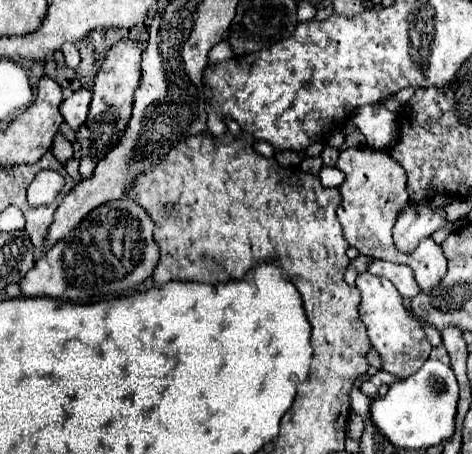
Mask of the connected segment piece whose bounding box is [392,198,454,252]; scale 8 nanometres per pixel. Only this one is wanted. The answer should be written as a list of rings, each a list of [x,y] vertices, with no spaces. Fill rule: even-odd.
[[[430,198],[424,200],[410,200],[396,218],[392,228],[394,244],[402,252],[412,252],[418,242],[440,228],[454,228],[454,222],[446,220],[444,208],[430,206]]]

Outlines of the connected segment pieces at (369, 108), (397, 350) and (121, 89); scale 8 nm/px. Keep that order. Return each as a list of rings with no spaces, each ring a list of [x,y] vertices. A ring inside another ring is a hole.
[[[366,104],[358,108],[352,122],[364,134],[366,144],[376,150],[388,150],[398,136],[396,114],[386,110],[382,104]]]
[[[362,272],[356,278],[356,288],[360,290],[360,296],[362,296],[360,306],[358,306],[360,318],[366,326],[372,346],[382,356],[384,370],[394,374],[400,380],[418,372],[418,368],[422,368],[422,364],[428,360],[432,346],[426,340],[420,322],[406,310],[404,300],[398,294],[398,290],[394,288],[394,284],[388,278],[380,278],[370,272]]]
[[[126,40],[116,42],[116,46],[112,46],[112,50],[108,52],[98,76],[94,78],[90,114],[76,132],[76,142],[80,144],[80,154],[82,154],[80,158],[82,178],[92,176],[98,160],[102,160],[102,156],[106,156],[106,152],[110,152],[110,148],[118,144],[122,132],[126,130],[134,104],[134,90],[138,88],[140,80],[140,54],[142,54],[140,42],[126,42]]]

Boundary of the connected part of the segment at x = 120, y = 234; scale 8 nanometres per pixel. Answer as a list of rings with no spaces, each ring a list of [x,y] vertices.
[[[134,200],[106,202],[36,260],[34,268],[22,278],[20,292],[22,296],[48,296],[70,302],[98,302],[110,294],[122,296],[152,276],[158,264],[160,252],[152,240],[152,230],[154,222]]]

